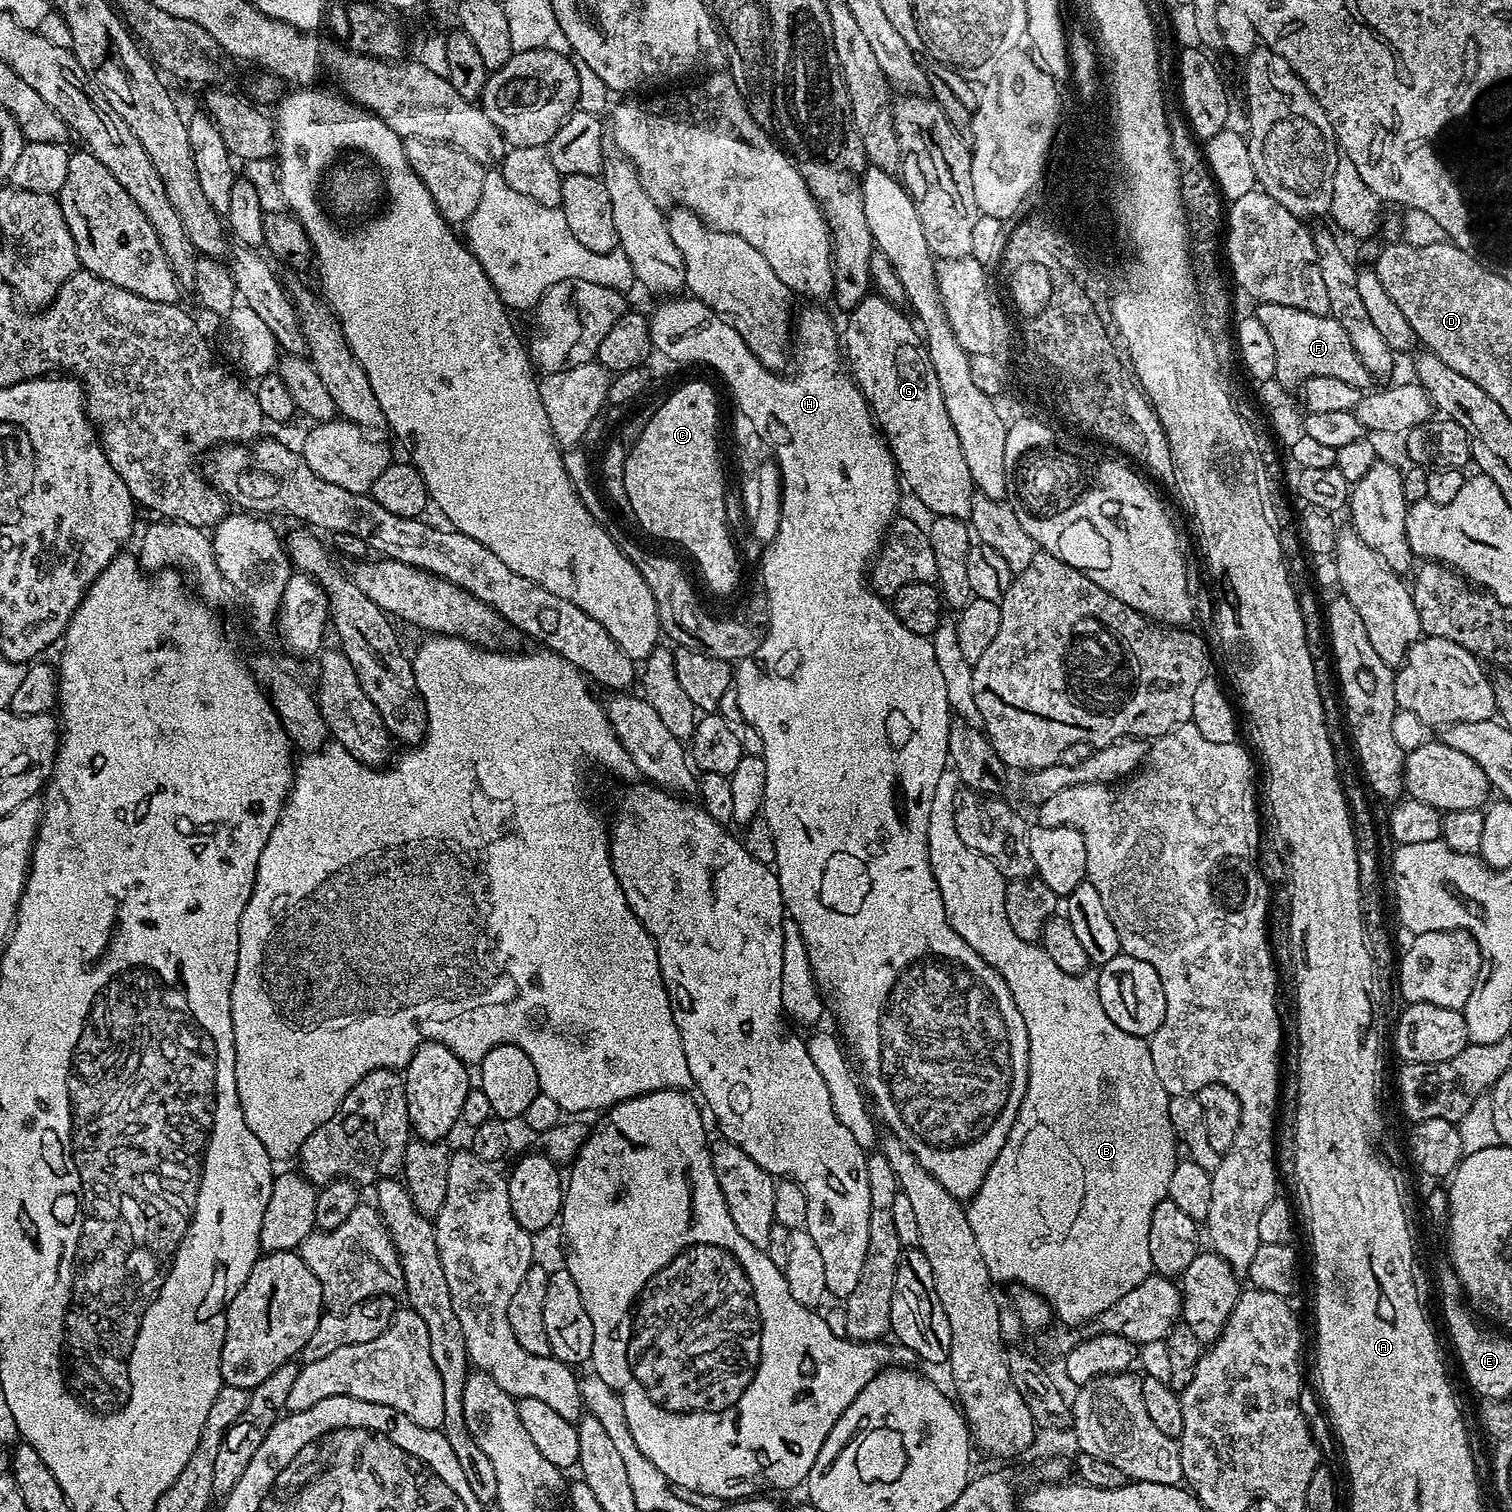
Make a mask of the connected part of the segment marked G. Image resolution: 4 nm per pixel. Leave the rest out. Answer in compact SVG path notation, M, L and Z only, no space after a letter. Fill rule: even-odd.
M869 294L862 302L858 302L853 312L847 313L845 320L848 321L844 328L842 324L842 352L847 367L848 364L852 367L851 379L867 400L884 439L888 441L899 479L908 483L909 490L929 508L932 516L949 516L967 521L972 514L974 489L966 458L962 455L962 442L958 442L950 414L946 414L942 386L938 386L938 374L934 374L934 366L921 333L904 310L879 294Z

